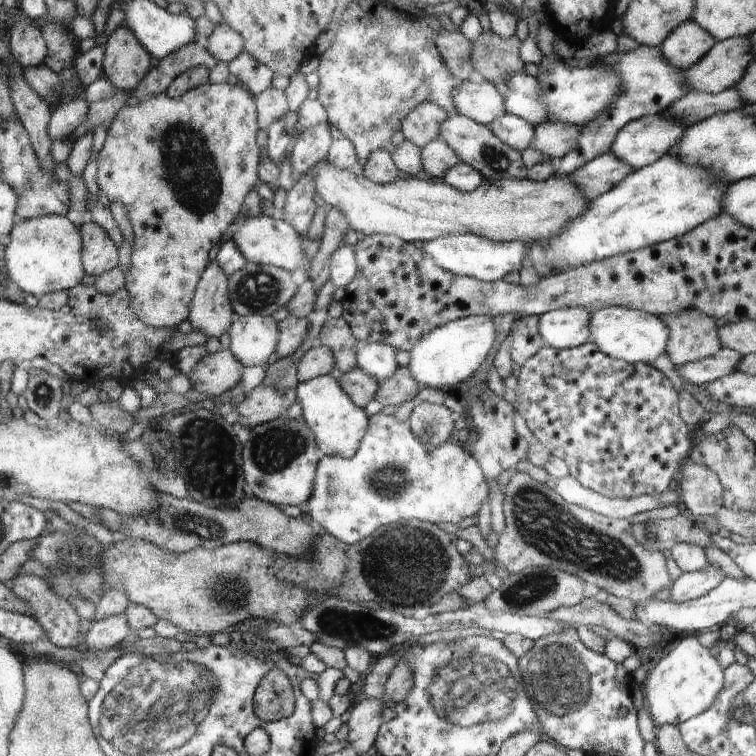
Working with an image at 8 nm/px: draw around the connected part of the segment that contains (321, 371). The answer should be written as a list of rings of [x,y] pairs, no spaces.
[[[314,346],[304,353],[297,366],[299,382],[328,375],[335,367],[335,358],[328,346]]]

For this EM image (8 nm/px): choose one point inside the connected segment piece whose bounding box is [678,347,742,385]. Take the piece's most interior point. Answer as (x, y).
(724, 363)

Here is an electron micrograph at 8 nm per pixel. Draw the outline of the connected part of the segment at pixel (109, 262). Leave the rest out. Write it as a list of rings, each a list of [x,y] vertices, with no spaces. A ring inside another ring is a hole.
[[[85,222],[82,226],[84,262],[87,274],[102,277],[121,266],[121,249],[103,226]]]

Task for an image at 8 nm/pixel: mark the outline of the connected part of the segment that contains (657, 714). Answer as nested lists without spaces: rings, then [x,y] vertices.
[[[695,635],[681,636],[672,643],[665,654],[655,660],[652,671],[644,681],[642,692],[643,697],[646,698],[645,708],[657,728],[664,724],[679,726],[689,718],[698,716],[704,710],[708,710],[714,704],[725,684],[724,668],[720,665],[717,656],[714,656],[710,649],[703,647]]]

